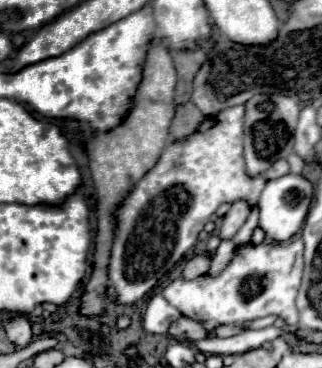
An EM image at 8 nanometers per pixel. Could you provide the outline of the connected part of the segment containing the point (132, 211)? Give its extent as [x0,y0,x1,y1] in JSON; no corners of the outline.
[109,106,265,304]

